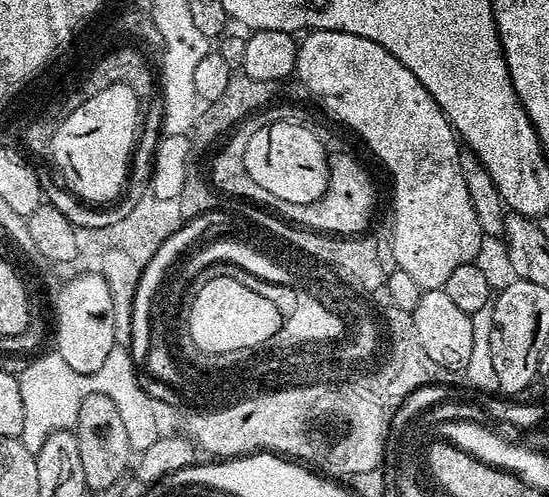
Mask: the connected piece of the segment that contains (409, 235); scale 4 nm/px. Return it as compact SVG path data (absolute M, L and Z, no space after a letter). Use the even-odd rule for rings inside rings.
M315 28L298 40L296 79L336 119L343 120L390 171L390 180L394 183L394 226L389 231L398 268L425 290L441 288L456 266L475 263L484 237L476 210L472 210L472 198L468 198L468 186L464 186L464 174L458 161L460 141L440 106L436 106L432 94L420 86L420 78L416 78L404 62L392 58L384 46L360 38L360 34Z

